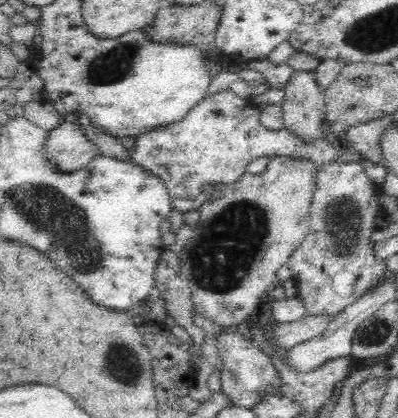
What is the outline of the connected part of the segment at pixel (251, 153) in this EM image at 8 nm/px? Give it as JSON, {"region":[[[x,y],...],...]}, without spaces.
{"region":[[[227,89],[203,98],[179,122],[169,124],[165,128],[155,128],[155,130],[145,132],[145,134],[139,134],[135,138],[135,148],[129,150],[129,153],[131,153],[135,165],[157,175],[164,182],[170,196],[171,208],[184,213],[198,210],[205,202],[206,196],[202,193],[205,185],[233,184],[233,182],[241,180],[241,176],[246,174],[247,165],[257,158],[273,155],[287,156],[293,159],[311,161],[311,163],[321,166],[325,163],[336,162],[338,155],[344,151],[347,151],[347,148],[342,143],[335,143],[328,137],[313,140],[311,144],[305,144],[286,128],[281,128],[277,132],[265,128],[260,122],[260,108],[255,106],[250,98],[240,98]]]}

